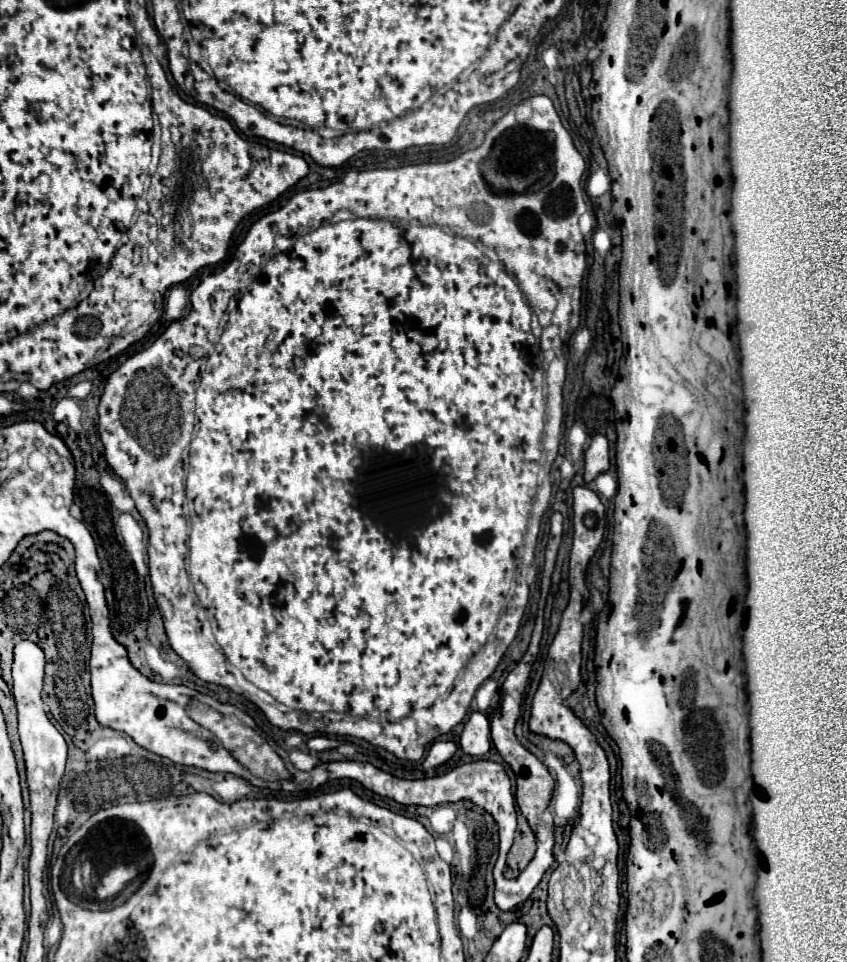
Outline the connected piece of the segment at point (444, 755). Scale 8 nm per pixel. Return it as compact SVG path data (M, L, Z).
M436 741L436 743L430 747L426 759L422 761L422 767L424 767L424 769L440 767L440 765L448 763L450 759L454 759L456 751L458 751L458 743L454 743L454 741Z

